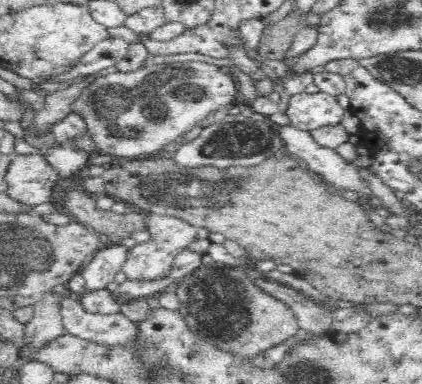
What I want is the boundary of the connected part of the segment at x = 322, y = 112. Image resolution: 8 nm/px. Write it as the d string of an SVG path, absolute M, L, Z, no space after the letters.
M305 91L291 94L285 109L291 126L309 132L324 125L341 123L342 113L337 97L321 91L312 94Z

